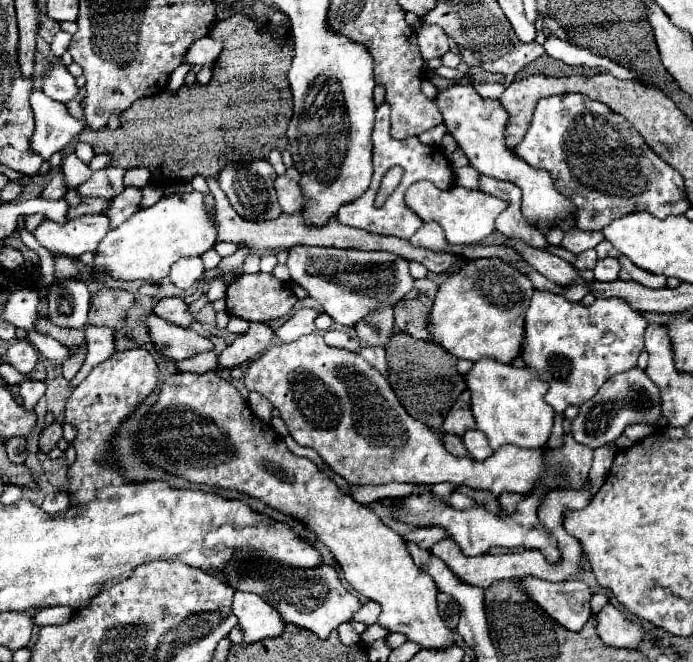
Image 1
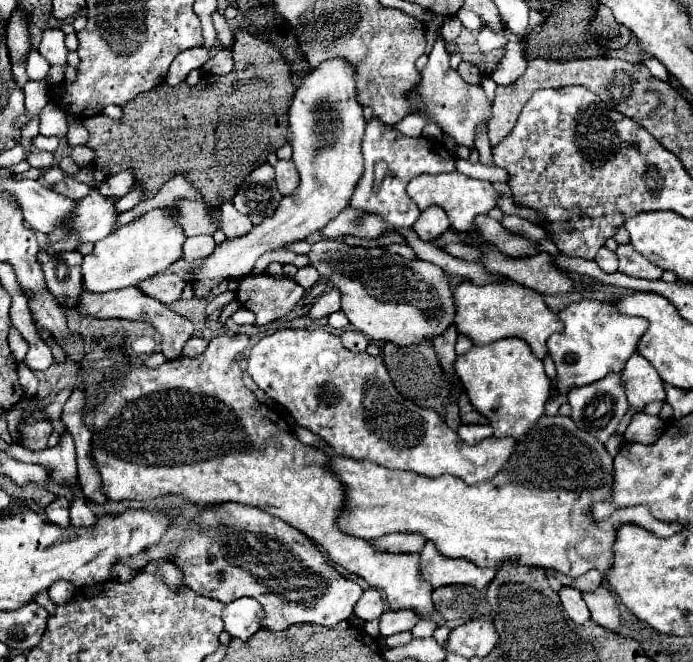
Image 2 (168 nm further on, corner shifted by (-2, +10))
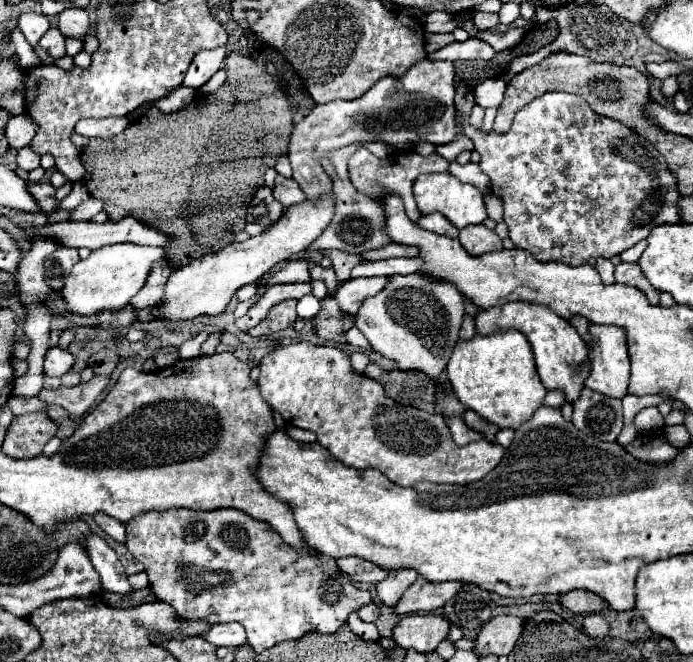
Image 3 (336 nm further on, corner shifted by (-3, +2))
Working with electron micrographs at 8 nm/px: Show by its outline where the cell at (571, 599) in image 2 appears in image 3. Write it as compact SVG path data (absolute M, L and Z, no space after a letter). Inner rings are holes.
M586 614L582 620L584 632L592 638L608 638L608 622L600 614Z

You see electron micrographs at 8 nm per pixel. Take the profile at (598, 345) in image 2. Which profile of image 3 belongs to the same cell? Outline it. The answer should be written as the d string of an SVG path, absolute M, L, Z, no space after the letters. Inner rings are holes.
M590 324L588 332L592 336L592 344L588 346L588 366L590 374L584 380L584 386L614 398L622 398L628 394L628 378L630 378L630 358L626 346L626 330L618 326L598 326ZM598 342L598 344L594 344Z

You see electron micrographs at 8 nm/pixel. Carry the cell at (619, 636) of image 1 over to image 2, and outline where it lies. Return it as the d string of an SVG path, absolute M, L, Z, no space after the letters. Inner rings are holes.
M599 586L591 592L583 592L583 600L587 602L587 606L591 610L591 618L599 626L603 626L605 630L611 630L611 632L619 630L619 606L607 588Z

